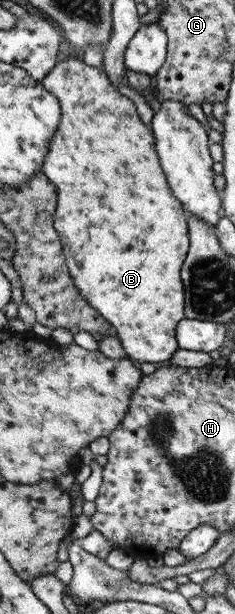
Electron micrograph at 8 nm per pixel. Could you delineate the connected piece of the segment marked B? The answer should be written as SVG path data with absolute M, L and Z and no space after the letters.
M80 57L68 58L62 63L56 63L52 70L46 74L46 77L40 81L46 92L56 97L60 115L60 123L58 129L52 137L52 141L48 144L48 153L44 157L40 172L48 177L58 189L58 201L56 201L56 211L53 213L53 228L58 234L62 253L65 257L65 264L72 278L78 293L86 300L92 309L95 309L112 327L116 339L122 347L127 358L134 362L142 363L159 363L161 365L170 359L170 356L178 349L175 339L176 324L184 318L183 310L183 285L179 276L182 262L184 261L189 246L187 232L187 218L184 217L181 205L174 199L174 195L170 193L164 172L160 167L158 156L154 146L154 139L150 132L149 126L144 125L138 115L136 109L130 101L120 95L114 85L110 84L110 80L106 78L106 74L102 69L96 69L84 65L80 61Z

